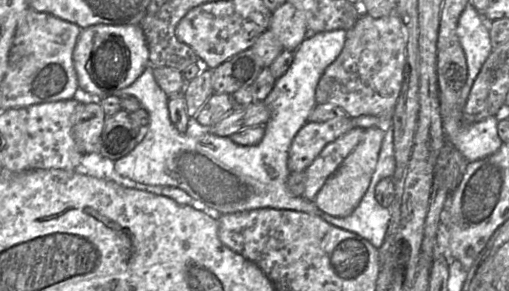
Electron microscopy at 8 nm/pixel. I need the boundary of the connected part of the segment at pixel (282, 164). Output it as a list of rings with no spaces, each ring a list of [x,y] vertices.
[[[333,30],[315,34],[311,38],[304,39],[294,51],[292,65],[287,72],[276,79],[270,94],[263,101],[270,111],[270,119],[264,125],[265,134],[261,142],[254,146],[240,146],[235,144],[229,137],[220,137],[207,131],[199,136],[193,137],[180,133],[170,121],[168,110],[168,95],[160,88],[153,74],[152,66],[148,66],[141,76],[130,86],[114,93],[122,97],[135,97],[149,114],[149,124],[146,134],[141,142],[126,156],[114,162],[115,172],[133,181],[146,185],[158,185],[161,187],[173,187],[184,190],[193,199],[203,202],[208,207],[215,209],[221,214],[245,212],[257,209],[292,210],[316,215],[329,224],[343,230],[353,232],[368,240],[374,247],[379,249],[384,242],[390,212],[381,206],[375,198],[375,187],[384,178],[392,178],[396,168],[394,156],[393,128],[388,128],[382,140],[381,149],[375,170],[372,174],[370,184],[359,205],[347,217],[334,217],[319,210],[313,201],[303,196],[294,196],[287,187],[287,179],[290,175],[288,170],[288,153],[291,143],[298,131],[308,122],[308,117],[317,105],[315,91],[318,82],[326,70],[342,52],[346,41],[345,30]]]

